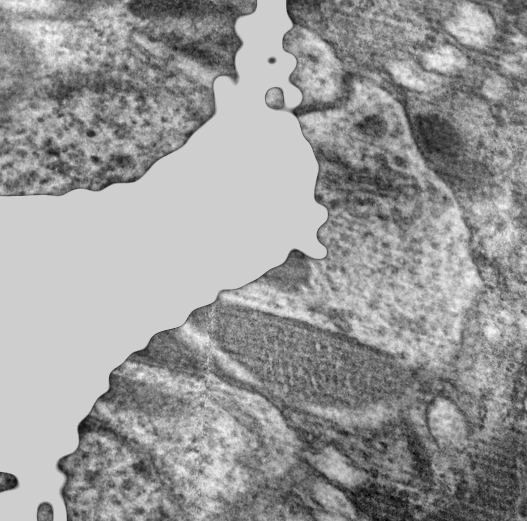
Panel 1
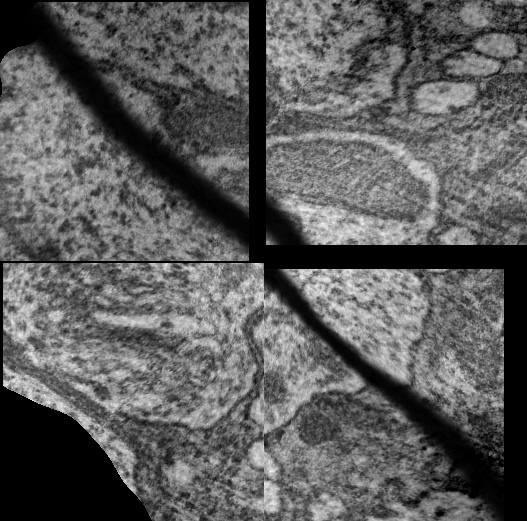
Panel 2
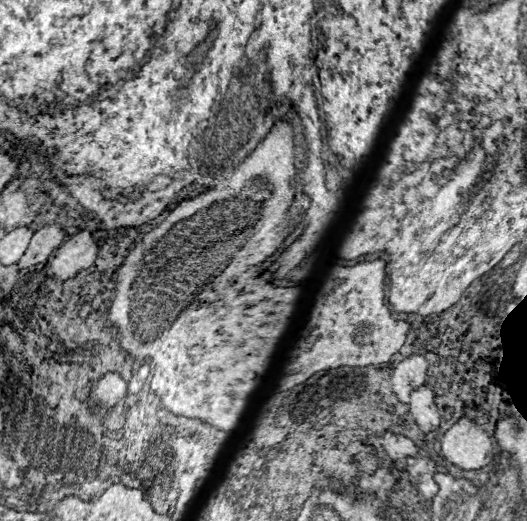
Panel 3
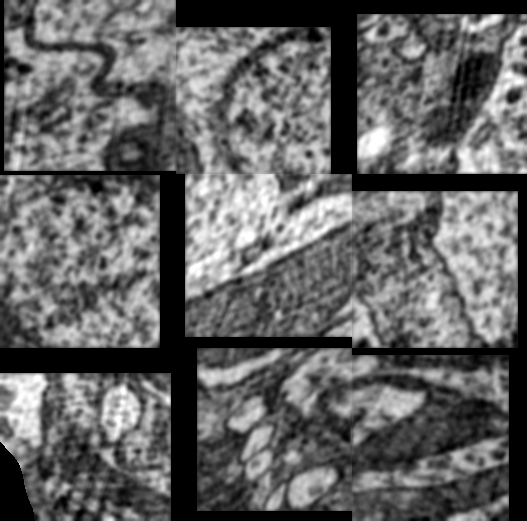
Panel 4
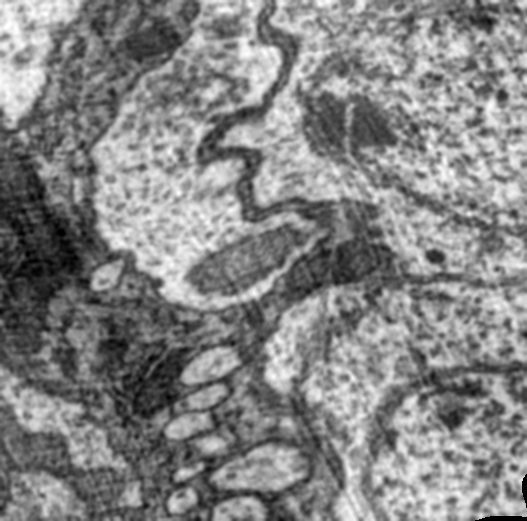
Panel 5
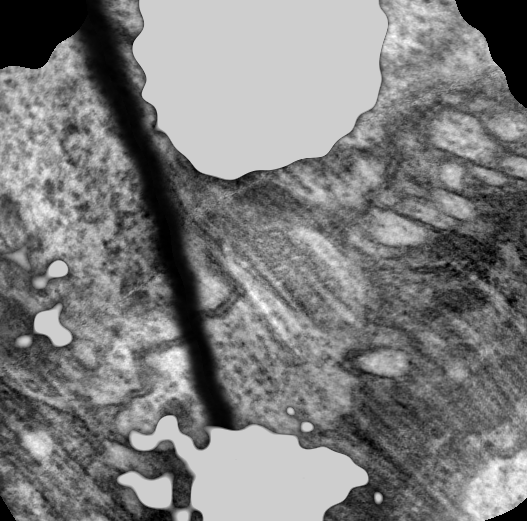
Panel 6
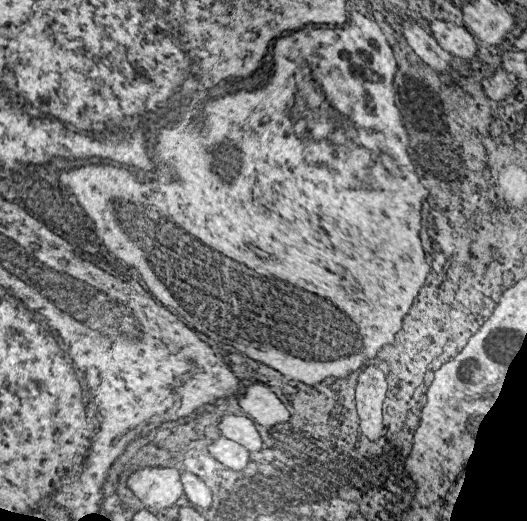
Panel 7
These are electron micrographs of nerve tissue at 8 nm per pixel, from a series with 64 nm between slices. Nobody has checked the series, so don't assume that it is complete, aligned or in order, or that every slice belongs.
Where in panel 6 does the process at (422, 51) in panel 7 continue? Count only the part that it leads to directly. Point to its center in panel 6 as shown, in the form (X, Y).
(118, 456)

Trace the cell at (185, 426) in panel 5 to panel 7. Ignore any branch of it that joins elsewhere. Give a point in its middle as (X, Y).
(234, 456)

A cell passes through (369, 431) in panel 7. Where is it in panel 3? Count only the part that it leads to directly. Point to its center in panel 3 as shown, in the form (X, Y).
(111, 388)

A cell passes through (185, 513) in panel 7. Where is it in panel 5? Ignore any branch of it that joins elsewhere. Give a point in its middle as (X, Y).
(184, 499)

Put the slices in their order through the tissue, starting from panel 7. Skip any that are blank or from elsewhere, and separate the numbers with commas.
7, 4, 1, 3, 2, 6, 5

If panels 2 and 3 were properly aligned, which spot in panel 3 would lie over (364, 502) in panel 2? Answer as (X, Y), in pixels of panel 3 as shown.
(374, 452)

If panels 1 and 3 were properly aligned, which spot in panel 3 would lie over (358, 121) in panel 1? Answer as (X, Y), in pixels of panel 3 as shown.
(366, 323)

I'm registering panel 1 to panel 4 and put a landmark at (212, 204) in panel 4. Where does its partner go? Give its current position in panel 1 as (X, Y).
(384, 272)

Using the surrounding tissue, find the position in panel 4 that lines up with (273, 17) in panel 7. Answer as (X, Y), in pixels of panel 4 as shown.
(113, 30)

